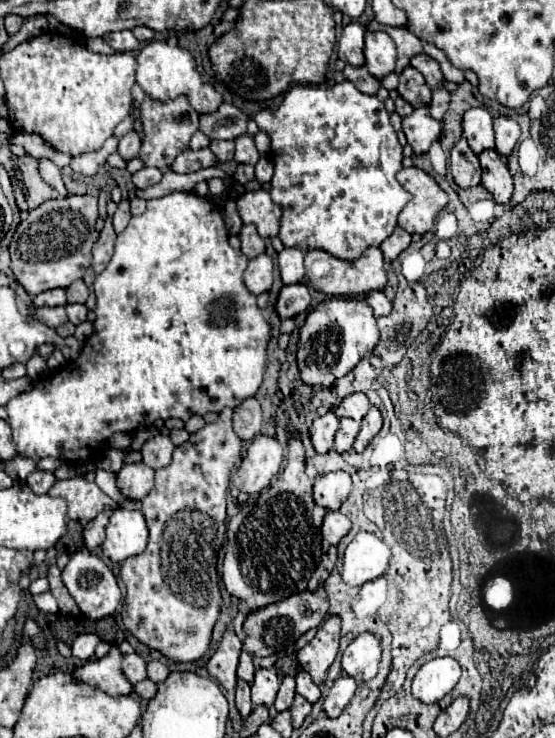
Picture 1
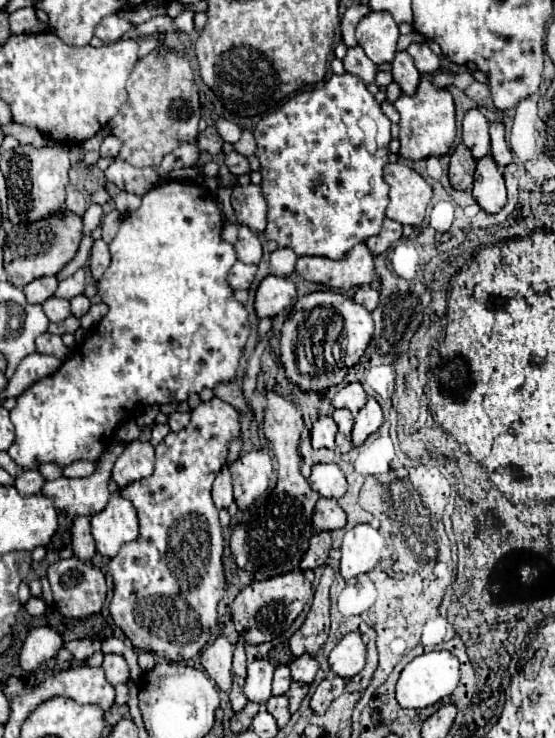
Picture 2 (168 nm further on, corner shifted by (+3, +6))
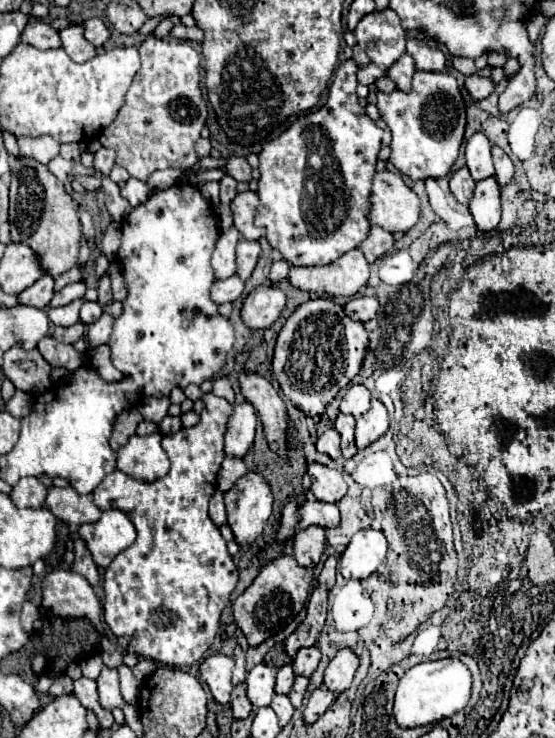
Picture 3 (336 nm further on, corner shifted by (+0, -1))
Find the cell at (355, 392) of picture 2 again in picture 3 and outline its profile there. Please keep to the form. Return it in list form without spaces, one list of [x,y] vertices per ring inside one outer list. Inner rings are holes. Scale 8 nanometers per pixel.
[[[351,386],[341,400],[341,412],[361,416],[367,410],[369,410],[369,390],[365,386]]]

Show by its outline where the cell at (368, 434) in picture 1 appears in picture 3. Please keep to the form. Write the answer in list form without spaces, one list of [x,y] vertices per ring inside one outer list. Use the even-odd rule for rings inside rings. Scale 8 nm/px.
[[[371,398],[371,408],[357,418],[357,432],[355,432],[357,448],[359,450],[367,448],[371,442],[381,438],[387,432],[387,428],[389,428],[387,408],[377,398]]]

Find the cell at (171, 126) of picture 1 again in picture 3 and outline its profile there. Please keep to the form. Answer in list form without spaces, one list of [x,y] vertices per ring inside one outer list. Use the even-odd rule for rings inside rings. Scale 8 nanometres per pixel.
[[[147,38],[139,46],[141,68],[133,78],[133,84],[127,92],[127,102],[119,110],[115,122],[101,132],[99,142],[105,148],[113,148],[117,152],[117,164],[123,166],[133,178],[147,180],[155,170],[163,168],[191,168],[199,158],[195,154],[195,142],[201,136],[201,128],[207,120],[207,102],[201,94],[201,76],[199,76],[199,56],[187,44],[179,40],[157,40]]]

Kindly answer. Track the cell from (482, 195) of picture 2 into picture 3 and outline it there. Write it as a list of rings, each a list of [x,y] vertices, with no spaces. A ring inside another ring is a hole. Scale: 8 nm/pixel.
[[[485,178],[475,186],[475,196],[469,202],[469,210],[481,232],[491,232],[501,220],[501,194],[497,180]]]

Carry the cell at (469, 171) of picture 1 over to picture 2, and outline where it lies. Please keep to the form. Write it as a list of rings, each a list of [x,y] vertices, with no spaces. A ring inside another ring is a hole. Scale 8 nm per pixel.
[[[458,145],[458,149],[450,155],[450,185],[456,191],[470,191],[474,171],[476,161],[472,159],[472,153],[464,145]]]

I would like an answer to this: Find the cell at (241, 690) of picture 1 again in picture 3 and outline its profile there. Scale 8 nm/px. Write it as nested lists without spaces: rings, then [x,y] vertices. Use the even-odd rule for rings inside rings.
[[[237,684],[233,688],[233,694],[231,694],[231,710],[233,710],[233,716],[235,718],[247,718],[249,712],[253,710],[253,704],[249,702],[249,698],[245,694],[245,684]]]

